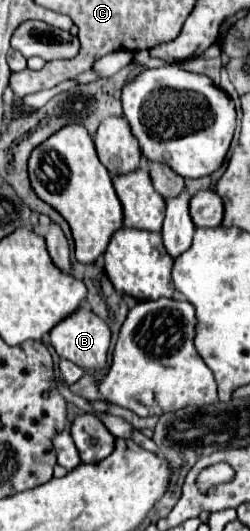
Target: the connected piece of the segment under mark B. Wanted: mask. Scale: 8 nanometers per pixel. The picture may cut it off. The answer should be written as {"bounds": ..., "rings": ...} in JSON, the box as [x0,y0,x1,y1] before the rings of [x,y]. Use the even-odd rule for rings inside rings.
{"bounds":[51,306,111,372],"rings":[[[87,306],[81,308],[81,312],[75,312],[67,320],[63,320],[63,324],[57,324],[55,330],[51,330],[51,346],[55,348],[55,352],[61,358],[71,360],[73,364],[85,368],[87,372],[99,372],[101,368],[105,368],[109,340],[111,332],[107,324],[101,318],[97,318]]]}

